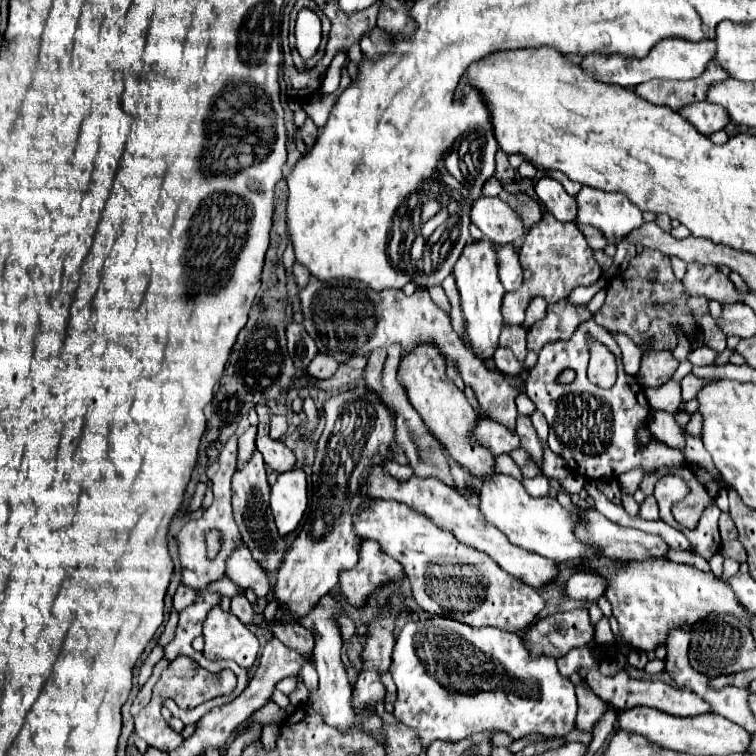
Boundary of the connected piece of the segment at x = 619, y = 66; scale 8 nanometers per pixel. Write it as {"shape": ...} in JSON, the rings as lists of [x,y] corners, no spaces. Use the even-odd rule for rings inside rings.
{"shape":[[[665,38],[659,42],[645,58],[623,56],[623,54],[589,54],[583,58],[581,68],[589,74],[597,70],[597,78],[601,82],[619,84],[623,88],[635,88],[641,82],[649,82],[653,78],[661,80],[691,80],[701,76],[707,70],[707,64],[715,60],[715,42],[687,42],[683,38]]]}

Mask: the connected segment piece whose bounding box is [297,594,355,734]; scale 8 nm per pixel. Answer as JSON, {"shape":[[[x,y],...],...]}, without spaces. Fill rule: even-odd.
{"shape":[[[327,594],[319,600],[319,604],[313,608],[313,612],[309,612],[307,616],[299,618],[297,624],[301,624],[303,628],[311,630],[317,646],[315,646],[315,668],[319,672],[319,688],[315,694],[309,696],[309,706],[321,714],[323,722],[327,722],[327,726],[337,728],[341,734],[349,732],[355,728],[355,710],[351,706],[351,686],[347,682],[347,674],[345,674],[345,666],[341,662],[341,634],[339,634],[339,626],[335,624],[333,616],[341,616],[341,606]]]}

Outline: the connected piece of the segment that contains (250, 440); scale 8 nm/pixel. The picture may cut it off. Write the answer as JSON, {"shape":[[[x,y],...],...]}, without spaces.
{"shape":[[[255,426],[247,428],[241,434],[241,438],[239,438],[239,462],[237,464],[247,462],[247,458],[251,456],[251,450],[255,450],[255,434],[257,434],[257,428]]]}

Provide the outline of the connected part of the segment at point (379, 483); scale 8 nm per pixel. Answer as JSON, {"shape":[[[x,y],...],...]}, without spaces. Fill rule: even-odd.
{"shape":[[[375,468],[375,474],[371,474],[371,478],[365,482],[363,492],[369,494],[371,498],[381,498],[381,500],[397,500],[403,502],[407,506],[411,506],[413,510],[419,510],[423,514],[427,514],[429,518],[433,518],[433,522],[439,522],[439,526],[443,526],[443,530],[451,530],[455,534],[455,538],[459,538],[463,544],[473,546],[485,554],[489,554],[503,570],[507,570],[511,576],[519,578],[523,584],[535,588],[535,590],[543,590],[547,584],[557,580],[557,564],[539,556],[539,554],[531,554],[515,544],[511,544],[507,540],[507,536],[495,528],[493,524],[489,524],[483,514],[479,512],[477,506],[469,504],[465,496],[461,496],[457,490],[445,486],[443,482],[435,480],[435,478],[419,478],[419,476],[411,476],[407,482],[397,482],[395,478],[391,478],[387,472],[383,472],[383,468]]]}

